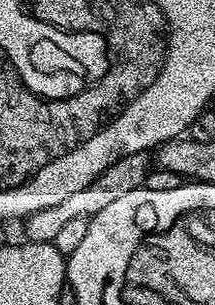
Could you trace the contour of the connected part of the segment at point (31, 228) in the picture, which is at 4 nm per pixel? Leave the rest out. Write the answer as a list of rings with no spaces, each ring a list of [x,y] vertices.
[[[138,151],[132,155],[126,155],[124,159],[117,160],[113,165],[109,165],[109,169],[105,169],[105,173],[101,173],[92,183],[85,185],[85,189],[80,189],[70,197],[65,197],[61,205],[51,205],[49,209],[28,215],[21,223],[24,233],[27,234],[24,236],[33,243],[54,243],[57,232],[61,230],[61,225],[65,225],[65,221],[73,221],[73,217],[81,217],[90,221],[97,213],[101,213],[101,209],[107,208],[112,201],[118,201],[124,193],[144,186],[152,163],[152,156],[146,151]]]

